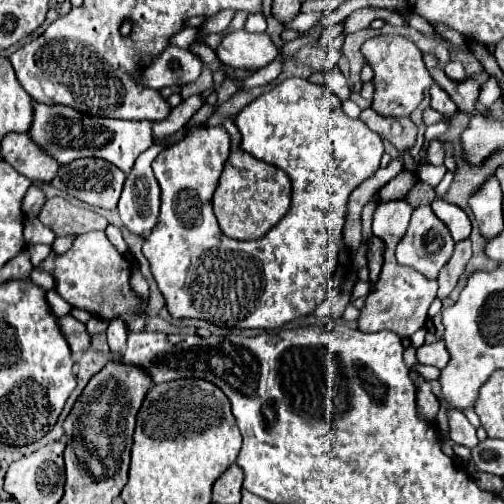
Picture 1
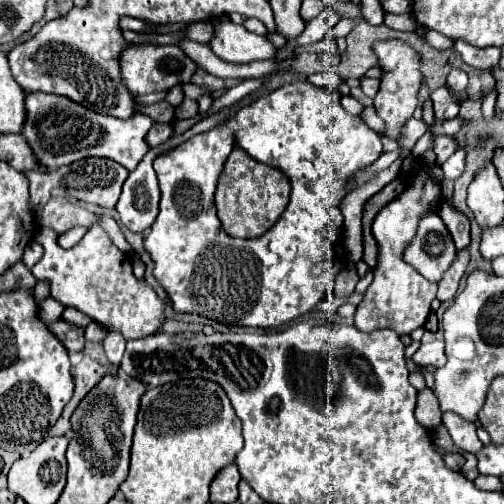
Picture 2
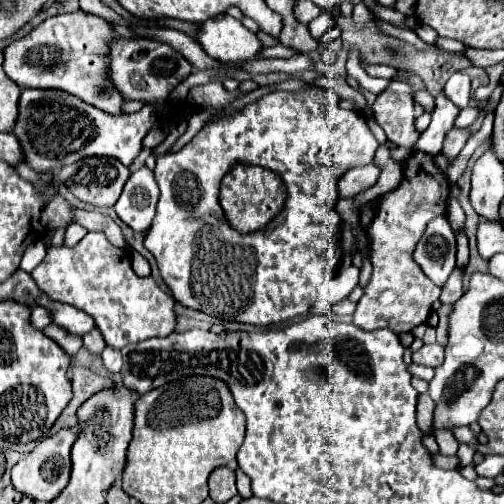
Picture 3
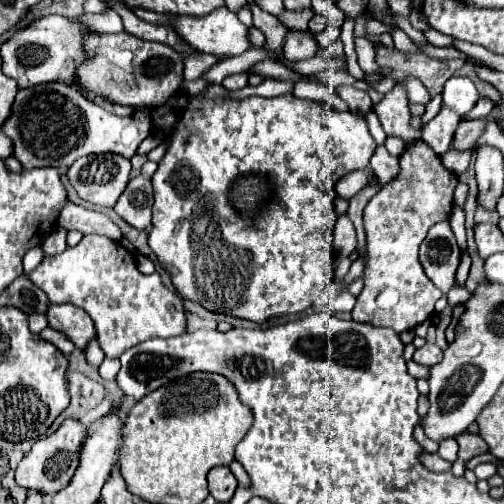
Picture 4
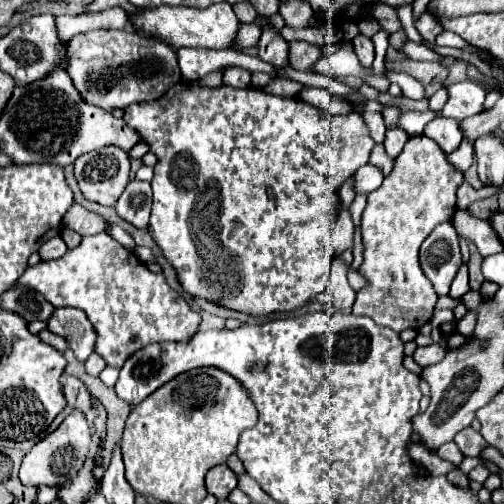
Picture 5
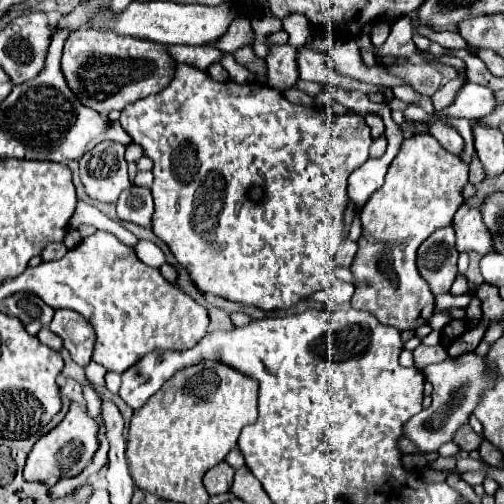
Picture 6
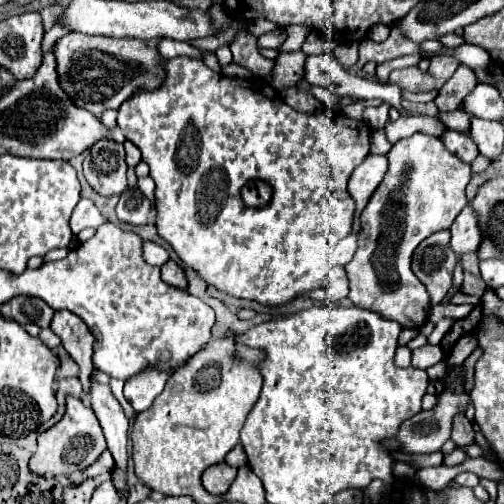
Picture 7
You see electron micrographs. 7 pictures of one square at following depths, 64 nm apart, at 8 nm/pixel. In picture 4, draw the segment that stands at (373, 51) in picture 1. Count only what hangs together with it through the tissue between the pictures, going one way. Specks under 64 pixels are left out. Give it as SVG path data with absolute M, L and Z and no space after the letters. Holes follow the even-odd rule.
M396 84L396 88L388 92L380 104L374 106L374 112L378 114L380 124L388 136L398 136L406 144L420 138L420 132L410 126L408 98L406 90L400 84Z

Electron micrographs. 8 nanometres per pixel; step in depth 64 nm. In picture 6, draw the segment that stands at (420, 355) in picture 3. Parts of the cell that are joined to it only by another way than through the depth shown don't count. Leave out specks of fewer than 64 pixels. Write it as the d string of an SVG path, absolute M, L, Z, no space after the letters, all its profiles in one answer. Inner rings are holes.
M420 344L416 350L414 350L414 366L418 370L424 370L428 364L434 364L434 362L442 362L446 360L448 354L446 350L438 344L438 346L424 346Z

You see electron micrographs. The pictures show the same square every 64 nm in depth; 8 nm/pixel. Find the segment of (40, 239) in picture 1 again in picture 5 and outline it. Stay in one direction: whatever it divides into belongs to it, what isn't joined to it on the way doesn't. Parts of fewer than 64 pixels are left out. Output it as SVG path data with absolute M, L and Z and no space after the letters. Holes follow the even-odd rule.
M100 232L82 238L82 242L68 250L62 258L58 260L48 260L48 262L38 262L36 266L26 268L26 272L14 282L16 286L28 286L36 292L40 292L54 308L64 308L64 306L74 306L86 312L88 320L92 322L98 340L96 340L96 354L114 368L122 368L134 352L142 350L146 344L152 342L188 342L198 334L198 326L202 322L202 316L198 310L194 310L182 294L172 290L166 284L164 274L154 274L148 270L148 266L132 252L126 250L122 244L118 244L110 234Z

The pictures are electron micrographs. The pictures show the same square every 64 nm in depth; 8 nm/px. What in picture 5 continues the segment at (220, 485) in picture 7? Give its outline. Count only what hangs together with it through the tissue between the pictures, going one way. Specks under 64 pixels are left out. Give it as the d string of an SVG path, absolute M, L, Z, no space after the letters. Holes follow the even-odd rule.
M220 464L206 474L206 490L218 500L226 500L226 496L234 488L236 488L236 474L226 464Z

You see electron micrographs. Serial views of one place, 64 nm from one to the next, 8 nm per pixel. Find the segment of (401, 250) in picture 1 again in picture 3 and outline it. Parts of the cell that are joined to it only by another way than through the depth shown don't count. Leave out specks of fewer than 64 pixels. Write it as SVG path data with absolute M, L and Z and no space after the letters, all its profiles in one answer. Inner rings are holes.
M436 218L428 224L414 250L414 260L434 284L440 288L446 284L456 268L456 236L446 218Z

